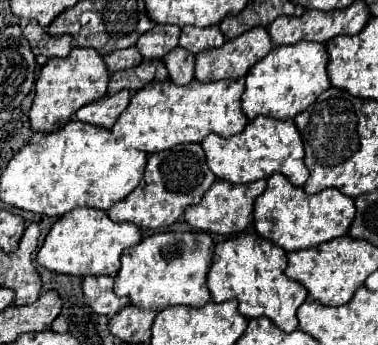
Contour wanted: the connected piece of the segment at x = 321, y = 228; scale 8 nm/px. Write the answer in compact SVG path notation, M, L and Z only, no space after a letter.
M274 173L268 177L266 191L254 201L252 219L258 235L278 243L284 251L296 251L346 235L354 213L354 201L340 191L326 189L316 195L306 195L302 187L298 189L284 175Z

